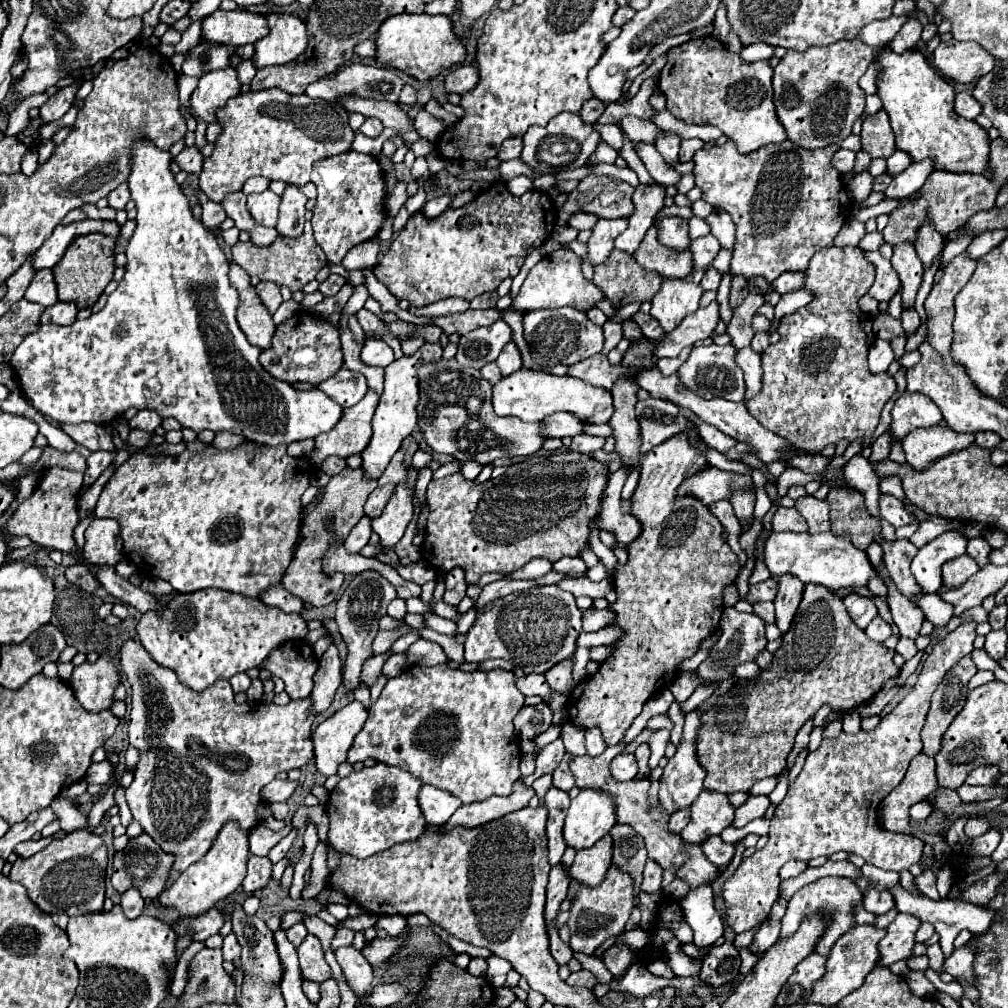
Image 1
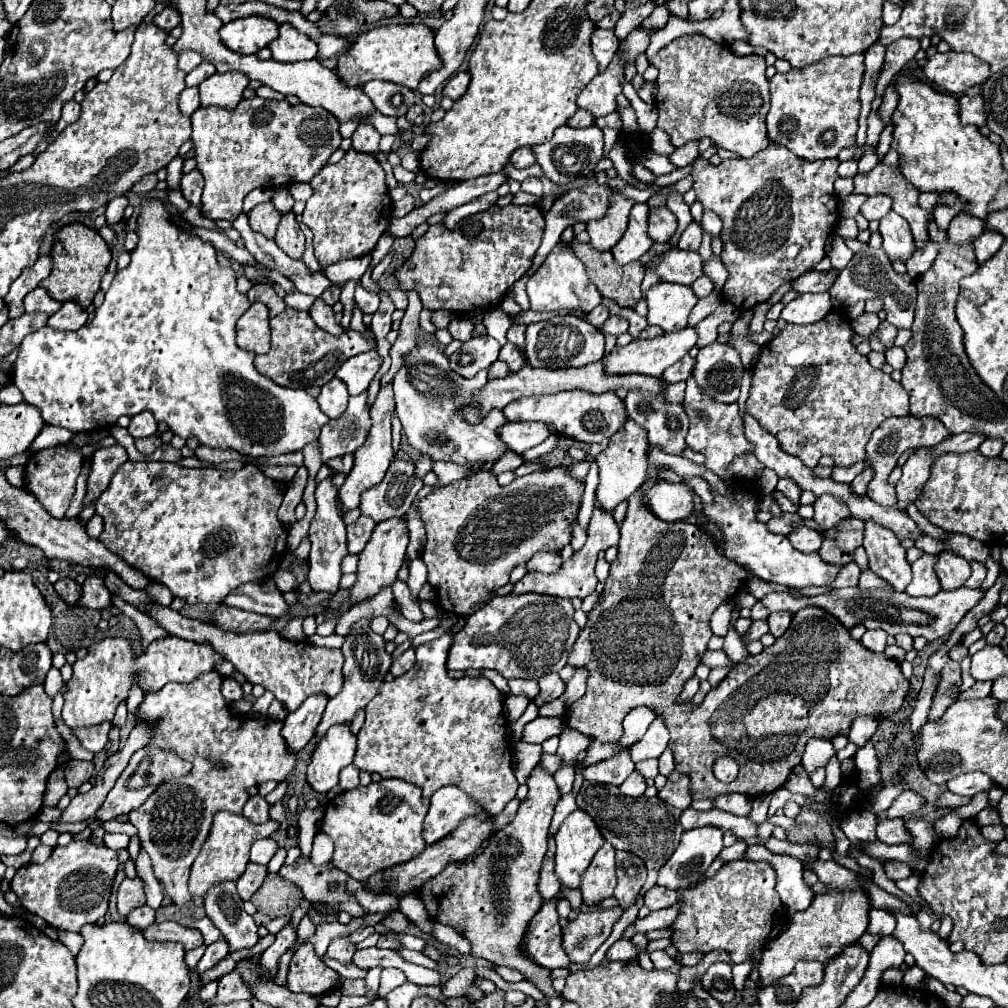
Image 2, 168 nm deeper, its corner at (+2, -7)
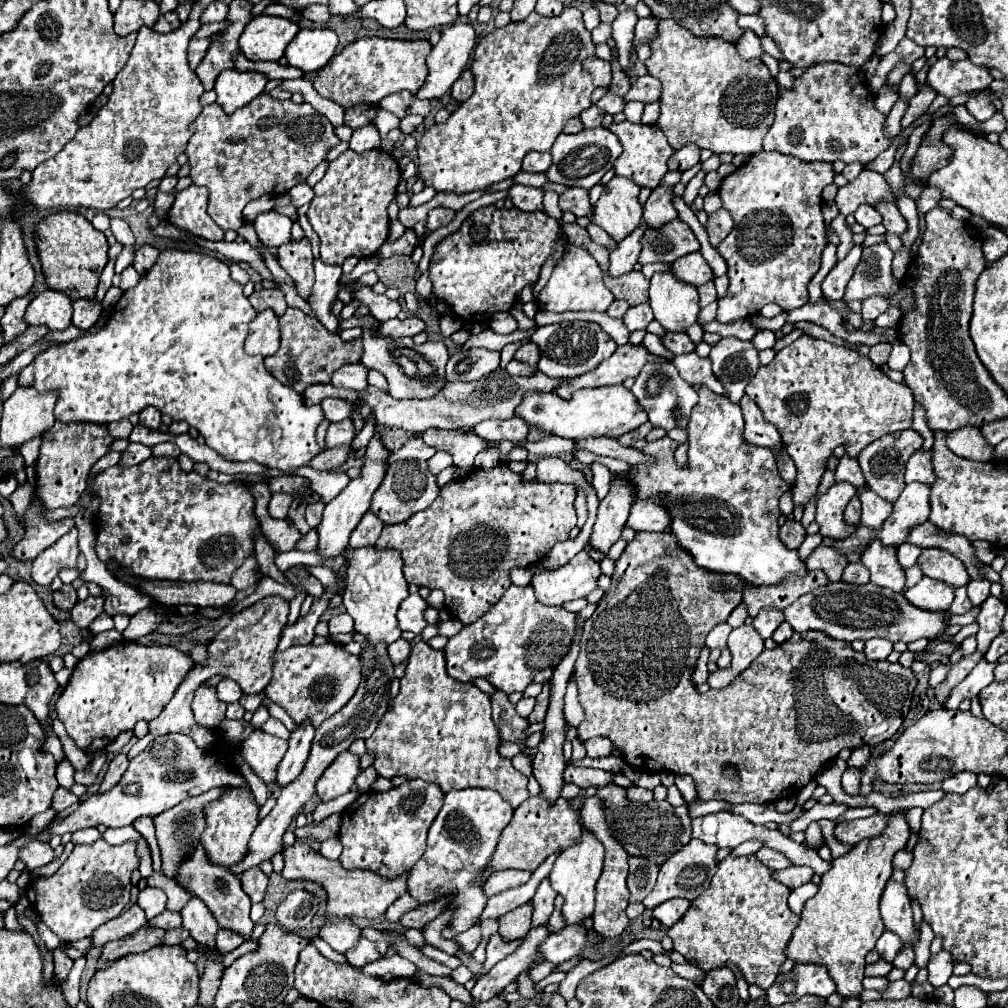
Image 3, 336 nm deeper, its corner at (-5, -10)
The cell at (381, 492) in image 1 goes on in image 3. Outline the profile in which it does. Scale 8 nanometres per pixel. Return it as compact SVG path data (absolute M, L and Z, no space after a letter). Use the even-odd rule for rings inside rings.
M398 460L392 462L384 482L380 484L380 488L376 490L376 494L372 496L372 504L370 510L384 522L384 524L398 524L408 520L412 514L428 508L434 498L438 496L438 486L436 486L436 476L430 474L428 466L424 462L416 462L416 460Z

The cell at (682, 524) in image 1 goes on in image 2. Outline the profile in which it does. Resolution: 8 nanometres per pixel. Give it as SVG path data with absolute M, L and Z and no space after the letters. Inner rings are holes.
M647 479L641 489L629 497L629 511L621 525L621 541L617 547L619 555L611 563L605 589L597 605L587 613L587 625L581 629L577 643L569 653L569 665L585 667L589 671L585 695L577 699L565 715L571 729L597 741L619 741L623 735L623 717L635 707L649 707L671 731L675 769L691 779L689 787L693 799L715 799L725 793L763 797L785 785L793 767L799 765L809 739L849 735L851 723L859 715L879 717L879 713L883 713L883 717L889 719L899 711L911 687L903 677L899 663L859 645L835 617L817 607L797 611L785 635L775 639L771 647L765 647L763 653L747 657L743 663L731 667L729 675L719 687L705 695L699 707L691 701L679 703L679 693L683 691L685 681L693 677L695 667L707 651L707 641L713 635L709 629L713 611L731 599L731 593L735 597L749 575L743 567L725 559L697 525L691 525L689 521L665 523L653 517L641 503L641 497L645 489L655 483L657 481ZM723 755L735 757L741 765L733 783L721 783L713 775L713 763Z

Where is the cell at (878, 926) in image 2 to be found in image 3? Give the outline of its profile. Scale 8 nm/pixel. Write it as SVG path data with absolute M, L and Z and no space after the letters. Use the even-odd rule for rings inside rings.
M886 930L886 932L878 938L878 942L876 942L876 950L878 950L878 954L882 956L882 960L886 960L886 962L892 962L894 956L896 956L896 952L898 952L900 948L902 948L900 938L898 938L894 932L890 932L890 930Z

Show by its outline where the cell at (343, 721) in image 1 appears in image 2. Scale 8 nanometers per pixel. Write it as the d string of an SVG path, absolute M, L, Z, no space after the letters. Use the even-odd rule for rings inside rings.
M333 725L317 745L307 767L307 783L317 793L327 793L339 783L339 771L353 761L357 737L349 725Z

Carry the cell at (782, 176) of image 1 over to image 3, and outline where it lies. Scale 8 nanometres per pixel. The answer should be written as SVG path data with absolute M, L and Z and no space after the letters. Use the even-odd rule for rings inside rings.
M760 152L750 156L744 166L736 168L720 182L718 194L722 198L722 206L730 212L734 220L734 228L730 236L726 236L718 246L718 252L728 264L730 278L726 296L718 300L718 322L734 322L738 318L748 318L752 314L758 314L770 302L778 304L784 312L800 308L808 302L806 286L820 270L820 256L828 244L820 194L828 184L834 182L834 176L836 172L830 162L808 164L788 154Z

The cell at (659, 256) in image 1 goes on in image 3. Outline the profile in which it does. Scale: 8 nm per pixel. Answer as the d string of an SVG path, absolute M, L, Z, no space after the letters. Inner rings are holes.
M692 252L692 254L676 260L672 264L672 274L678 280L682 280L686 284L692 284L692 286L702 286L704 282L714 278L708 262L702 258L700 252Z

